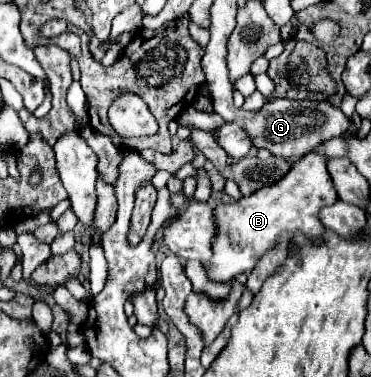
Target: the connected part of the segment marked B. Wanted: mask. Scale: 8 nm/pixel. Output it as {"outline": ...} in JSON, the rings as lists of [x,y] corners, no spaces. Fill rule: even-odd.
{"outline":[[[308,153],[296,161],[278,183],[262,187],[240,201],[218,205],[218,237],[214,241],[214,257],[204,263],[208,277],[214,281],[230,281],[238,273],[250,273],[258,259],[278,245],[282,233],[288,233],[290,237],[294,237],[294,233],[302,233],[306,239],[322,245],[326,229],[320,221],[320,211],[322,207],[334,205],[336,199],[338,195],[326,167],[326,157],[320,153]]]}

